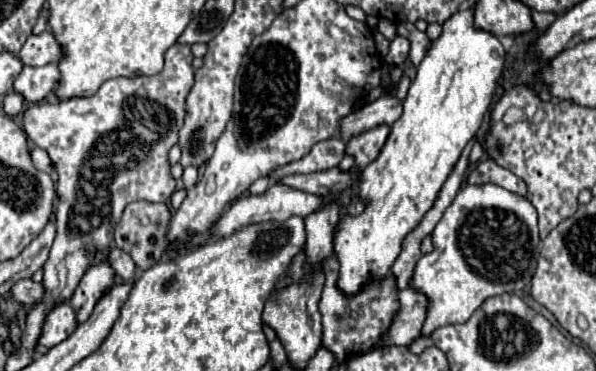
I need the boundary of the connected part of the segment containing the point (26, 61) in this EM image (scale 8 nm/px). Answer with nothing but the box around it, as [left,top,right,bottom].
[19,31,61,67]

